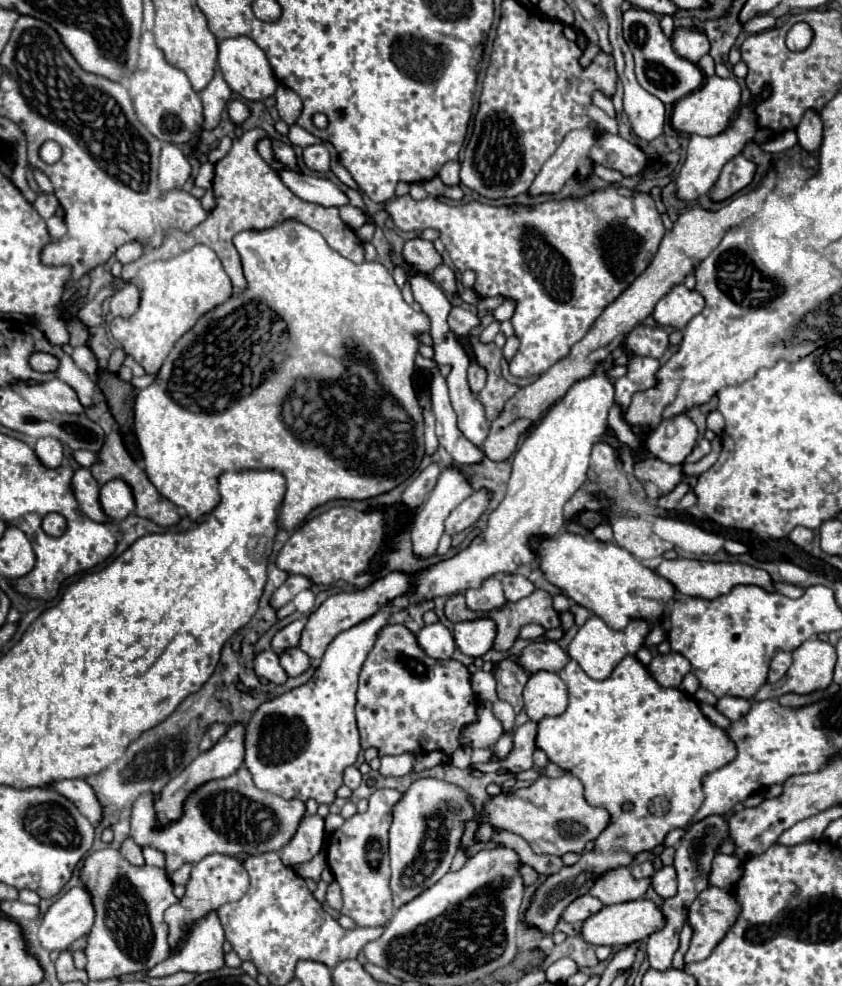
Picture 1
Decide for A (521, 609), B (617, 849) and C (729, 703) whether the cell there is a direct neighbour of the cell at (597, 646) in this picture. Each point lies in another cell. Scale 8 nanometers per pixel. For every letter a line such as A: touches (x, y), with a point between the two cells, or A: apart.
A: apart
B: touches (599, 679)
C: apart

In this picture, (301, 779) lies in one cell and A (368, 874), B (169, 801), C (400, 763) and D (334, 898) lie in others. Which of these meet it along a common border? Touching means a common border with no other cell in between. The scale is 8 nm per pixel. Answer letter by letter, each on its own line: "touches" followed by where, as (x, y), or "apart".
A: apart
B: touches (243, 744)
C: apart
D: apart

